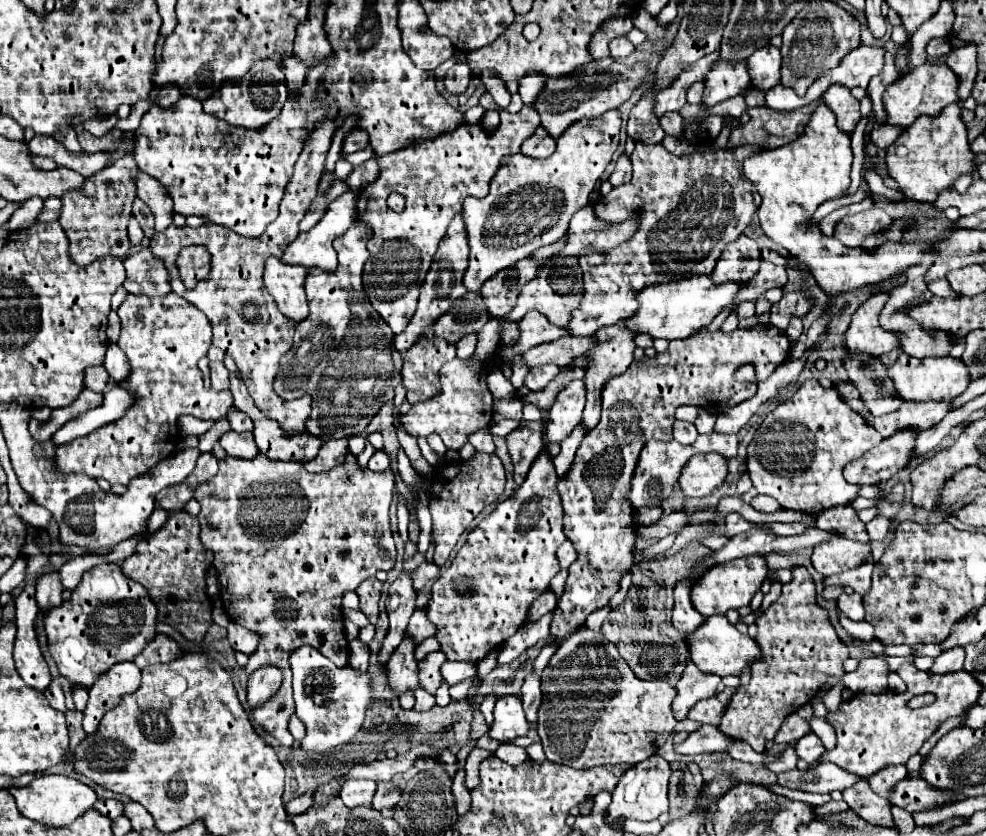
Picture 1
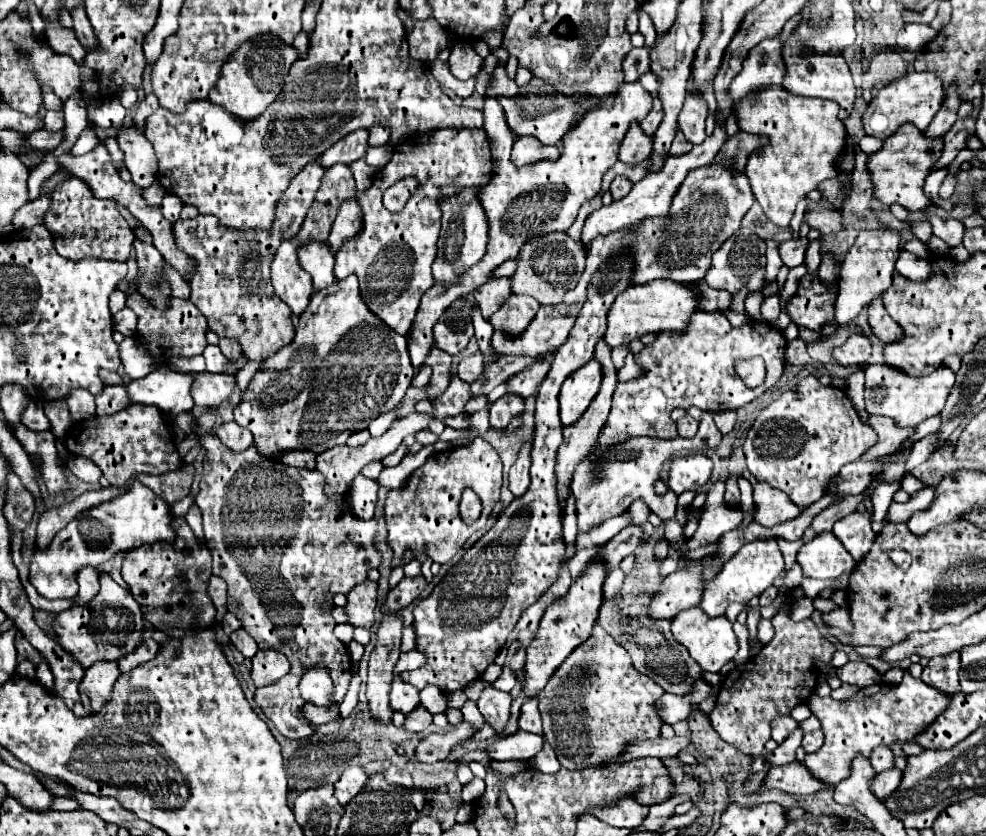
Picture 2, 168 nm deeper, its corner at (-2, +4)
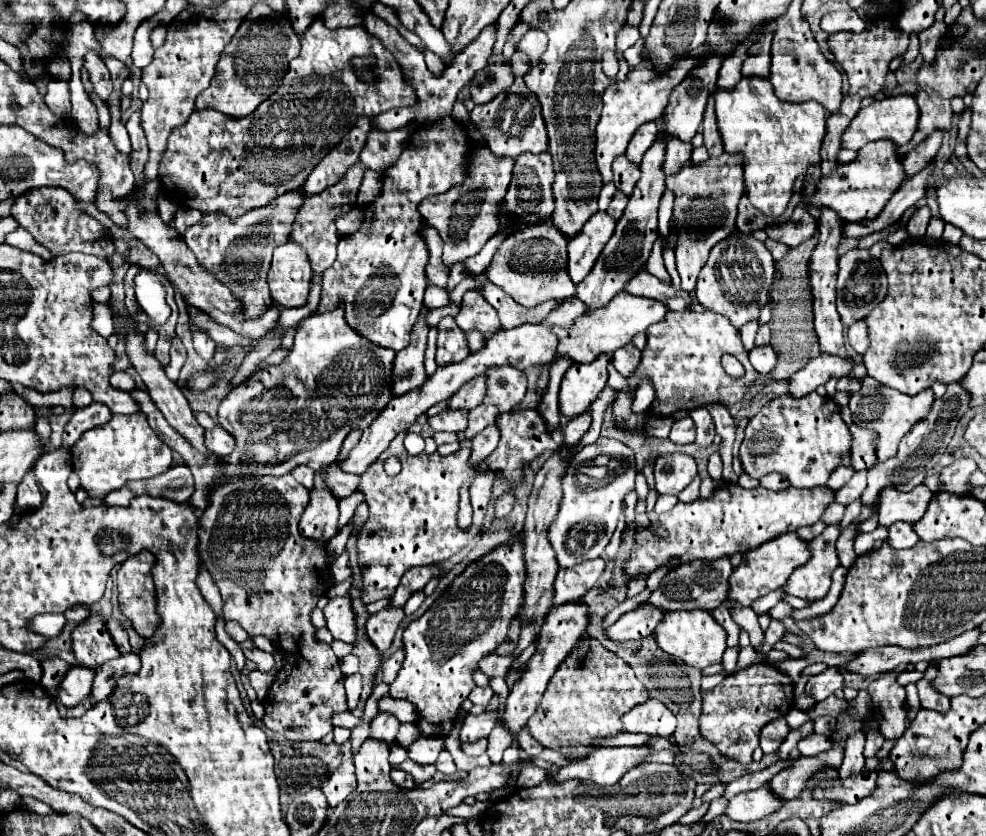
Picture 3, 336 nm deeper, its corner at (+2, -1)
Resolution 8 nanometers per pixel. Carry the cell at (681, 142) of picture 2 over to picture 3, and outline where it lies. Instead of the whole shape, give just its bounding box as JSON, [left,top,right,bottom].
[667,152,743,196]

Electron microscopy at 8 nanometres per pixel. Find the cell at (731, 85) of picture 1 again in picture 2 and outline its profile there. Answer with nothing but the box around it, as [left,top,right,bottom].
[679,93,707,145]

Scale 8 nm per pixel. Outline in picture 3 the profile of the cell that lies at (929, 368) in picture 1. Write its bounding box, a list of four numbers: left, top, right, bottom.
[849,384,933,462]

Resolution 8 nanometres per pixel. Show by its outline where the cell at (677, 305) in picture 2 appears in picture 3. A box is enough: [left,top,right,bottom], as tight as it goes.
[553,292,667,364]

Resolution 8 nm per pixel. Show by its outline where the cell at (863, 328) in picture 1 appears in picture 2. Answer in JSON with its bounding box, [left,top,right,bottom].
[833,333,871,365]

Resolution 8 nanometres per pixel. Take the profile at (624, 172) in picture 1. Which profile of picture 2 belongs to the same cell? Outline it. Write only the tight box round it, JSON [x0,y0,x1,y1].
[611,175,631,199]

